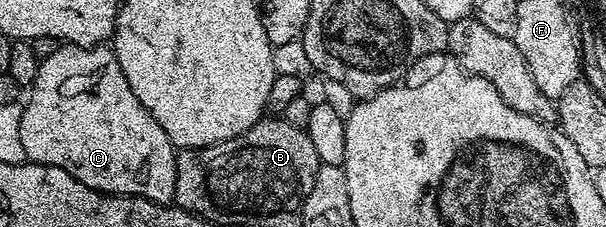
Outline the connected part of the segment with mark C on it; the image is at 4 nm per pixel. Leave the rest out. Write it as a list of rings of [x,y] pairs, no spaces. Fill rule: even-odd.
[[[60,44],[49,59],[40,61],[37,79],[29,87],[31,98],[23,105],[21,115],[21,147],[25,147],[27,161],[37,165],[52,165],[61,167],[61,171],[69,171],[73,179],[85,183],[85,187],[93,187],[98,193],[110,193],[121,197],[144,197],[155,201],[158,205],[170,206],[175,199],[175,184],[177,183],[177,163],[175,162],[177,150],[175,144],[161,131],[161,123],[141,107],[141,99],[133,95],[133,87],[129,87],[129,79],[125,79],[125,71],[121,71],[121,63],[117,63],[114,48],[111,47],[88,47],[85,45]]]

